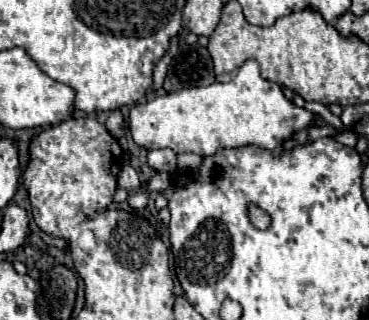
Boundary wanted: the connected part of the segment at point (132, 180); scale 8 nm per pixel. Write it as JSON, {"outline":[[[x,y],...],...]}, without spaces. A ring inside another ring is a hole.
{"outline":[[[123,164],[117,178],[117,186],[128,192],[137,190],[141,186],[141,182],[137,172],[127,164]]]}

